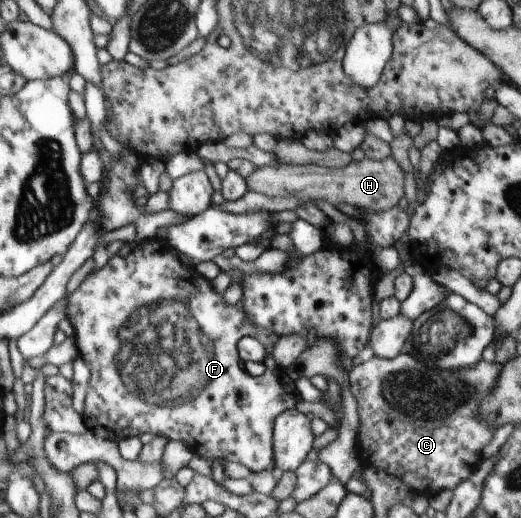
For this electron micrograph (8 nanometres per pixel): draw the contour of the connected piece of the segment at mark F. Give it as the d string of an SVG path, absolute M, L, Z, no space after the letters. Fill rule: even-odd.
M165 239L142 240L137 242L137 246L131 249L125 256L113 255L107 259L107 262L95 274L89 275L84 279L79 288L75 290L69 297L68 302L68 318L73 323L76 330L75 339L78 342L80 356L83 357L91 368L91 386L86 394L86 408L84 409L84 421L90 428L92 435L100 436L108 441L117 443L118 440L138 437L139 435L149 433L152 436L161 435L166 440L184 442L190 450L197 456L213 461L229 460L245 465L253 472L261 472L262 470L275 470L277 472L294 472L305 460L305 456L309 456L307 452L311 450L311 442L314 442L311 436L311 428L309 428L309 420L297 412L297 410L287 410L295 406L295 398L289 392L283 392L281 384L279 384L279 370L275 366L272 355L272 348L279 340L271 329L267 330L255 326L251 319L244 313L242 304L227 304L223 301L223 295L215 292L203 275L195 272L191 267L187 267L180 261L175 250L169 248ZM243 337L255 337L263 346L266 352L264 371L259 376L251 376L243 367L243 362L237 352L237 341Z

